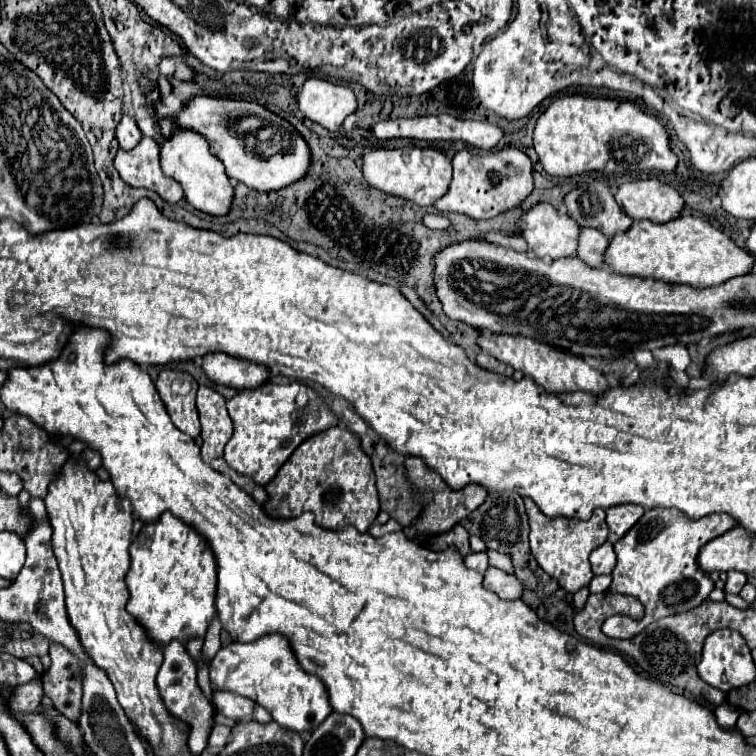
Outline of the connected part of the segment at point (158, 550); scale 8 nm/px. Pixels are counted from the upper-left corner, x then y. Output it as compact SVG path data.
M164 512L156 522L146 524L130 546L130 572L126 584L130 590L130 602L126 610L146 626L150 638L160 646L166 646L170 640L188 642L194 636L204 636L210 620L216 614L214 596L216 596L216 562L214 552L210 550L206 538L198 534L192 526L182 522L170 512Z

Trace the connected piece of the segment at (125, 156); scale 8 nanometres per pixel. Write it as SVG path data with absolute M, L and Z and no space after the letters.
M142 138L134 150L118 150L114 166L126 184L154 190L168 204L178 204L184 198L182 186L174 178L162 174L160 146L150 138Z

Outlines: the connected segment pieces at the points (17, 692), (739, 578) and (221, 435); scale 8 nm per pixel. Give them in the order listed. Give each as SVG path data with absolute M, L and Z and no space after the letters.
M40 680L26 682L22 686L14 688L14 694L10 698L10 710L14 712L36 712L38 706L42 704L44 690Z
M728 572L728 580L726 580L726 592L732 592L732 594L738 594L742 590L742 586L748 582L748 576L742 574L742 572Z
M210 386L198 388L198 412L202 422L202 460L222 474L230 474L230 466L222 460L222 450L232 438L232 420L226 410L226 398Z

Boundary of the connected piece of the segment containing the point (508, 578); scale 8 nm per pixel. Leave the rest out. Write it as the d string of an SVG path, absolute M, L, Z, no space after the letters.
M492 566L484 574L484 588L498 594L502 600L518 600L522 596L522 584L518 578Z

